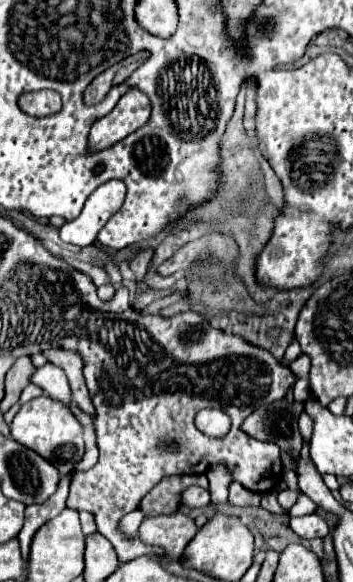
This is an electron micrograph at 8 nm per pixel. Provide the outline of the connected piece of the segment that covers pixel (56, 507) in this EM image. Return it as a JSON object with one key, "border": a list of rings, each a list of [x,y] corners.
{"border":[[[69,475],[61,477],[59,489],[49,501],[45,501],[43,505],[29,505],[25,509],[25,525],[23,525],[21,533],[17,535],[19,545],[21,545],[21,555],[25,561],[29,559],[29,547],[31,547],[31,539],[33,539],[35,531],[65,509],[67,493],[69,493]]]}

